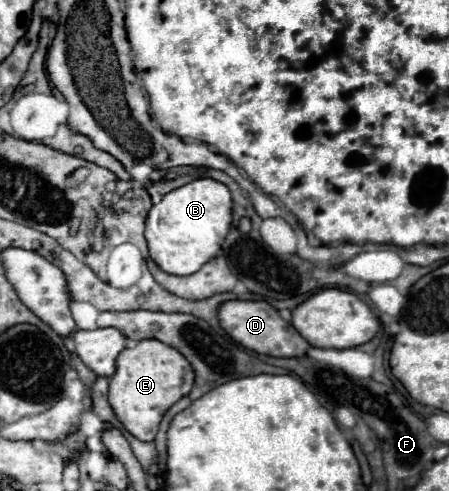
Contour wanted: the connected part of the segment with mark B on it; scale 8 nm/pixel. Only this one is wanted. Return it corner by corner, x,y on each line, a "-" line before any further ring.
196,179
178,187
154,205
146,219
146,239
150,257
170,275
192,275
220,253
222,241
232,223
232,197
224,183

